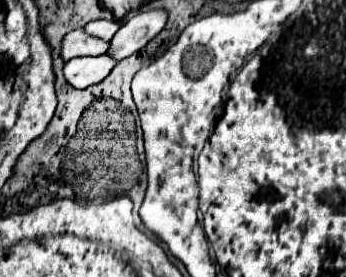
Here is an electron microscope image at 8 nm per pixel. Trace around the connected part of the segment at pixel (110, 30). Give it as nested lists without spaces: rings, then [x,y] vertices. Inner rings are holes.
[[[98,19],[98,21],[90,21],[84,29],[86,29],[86,33],[90,33],[94,37],[100,37],[100,39],[110,41],[120,27],[122,27],[122,21],[116,21],[116,19],[112,19],[112,21]]]

